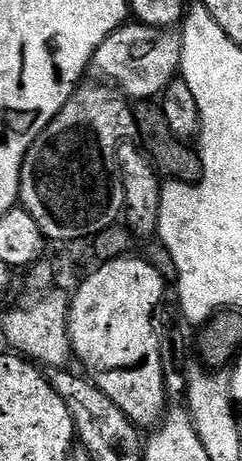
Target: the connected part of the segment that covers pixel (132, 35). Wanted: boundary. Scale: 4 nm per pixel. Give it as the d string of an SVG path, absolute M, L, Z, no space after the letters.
M137 21L127 22L109 35L98 47L97 62L106 66L106 71L131 100L150 101L161 96L166 86L179 74L182 66L182 36L169 27L147 27Z

